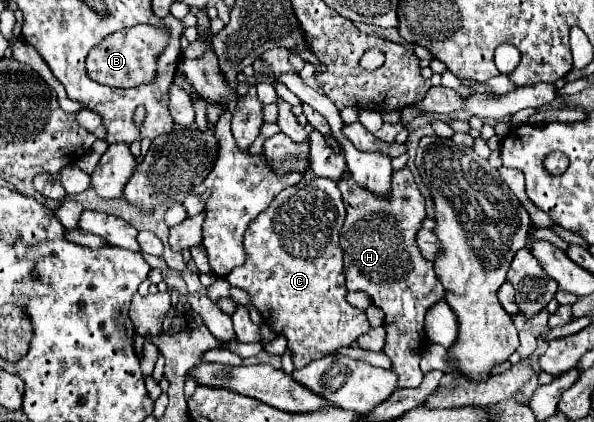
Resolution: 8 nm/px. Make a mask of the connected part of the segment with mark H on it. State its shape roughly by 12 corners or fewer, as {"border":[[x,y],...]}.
{"border":[[408,166],[380,198],[338,182],[348,290],[384,316],[400,388],[422,382],[424,316],[444,286],[418,246]]}

